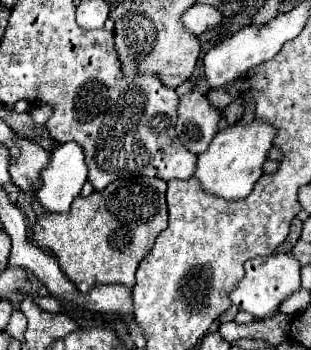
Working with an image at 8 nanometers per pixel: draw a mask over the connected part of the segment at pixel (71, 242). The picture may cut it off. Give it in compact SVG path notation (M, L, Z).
M131 178L111 182L105 190L91 192L87 198L75 198L71 210L65 214L43 214L35 228L33 240L39 248L47 248L57 258L67 278L87 294L95 284L123 284L131 288L135 284L135 270L139 262L153 248L155 238L167 228L167 204L165 204L167 182L159 178Z

